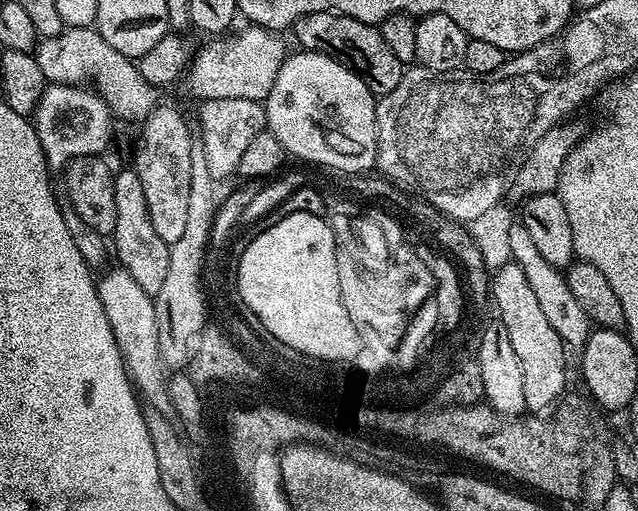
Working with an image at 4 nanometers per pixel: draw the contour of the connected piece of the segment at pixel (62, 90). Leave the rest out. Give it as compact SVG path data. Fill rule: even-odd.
M45 85L36 105L34 125L49 171L63 171L82 156L103 155L112 138L112 122L114 114L96 90L87 85Z

